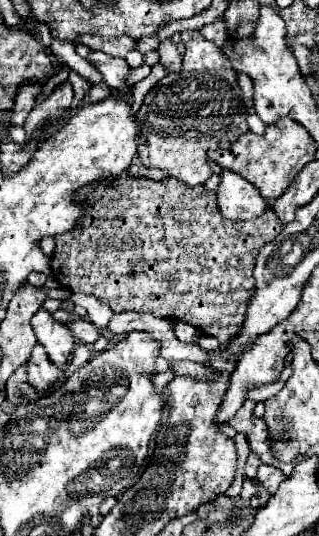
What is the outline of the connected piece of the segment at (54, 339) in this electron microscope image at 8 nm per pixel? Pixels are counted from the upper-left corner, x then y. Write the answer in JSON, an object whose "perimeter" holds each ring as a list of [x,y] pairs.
{"perimeter":[[[39,309],[31,317],[31,327],[33,327],[39,343],[49,353],[51,363],[55,363],[57,367],[63,367],[71,359],[71,353],[75,349],[75,337],[73,337],[71,329],[59,321],[55,321],[53,315],[45,309]]]}

